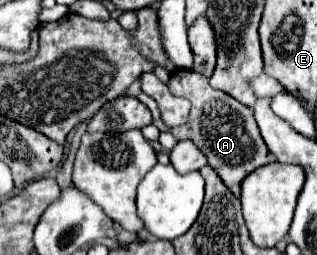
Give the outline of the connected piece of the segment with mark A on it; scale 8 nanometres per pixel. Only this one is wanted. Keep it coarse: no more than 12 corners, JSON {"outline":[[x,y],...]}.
{"outline":[[191,70],[170,76],[190,100],[188,122],[166,128],[141,92],[152,124],[192,140],[240,194],[252,170],[274,162],[252,108]]}

